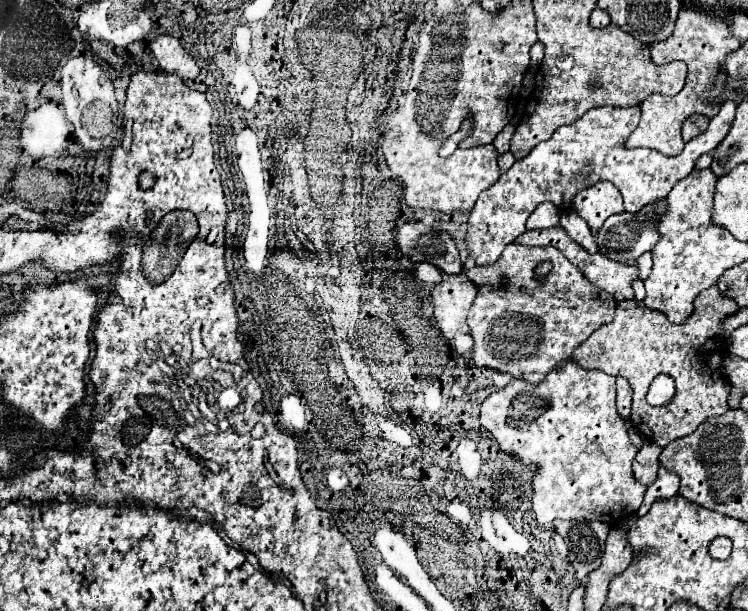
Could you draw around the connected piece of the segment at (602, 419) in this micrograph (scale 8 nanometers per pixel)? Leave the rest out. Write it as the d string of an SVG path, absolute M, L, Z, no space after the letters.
M566 362L562 364L562 370L552 370L546 380L542 380L540 384L530 384L530 382L524 382L524 380L516 380L514 378L514 388L508 388L508 384L504 388L496 388L496 386L486 386L486 388L480 388L480 368L470 368L470 372L466 376L462 376L454 386L452 386L452 392L458 400L458 406L462 406L462 412L464 412L464 418L470 418L470 414L474 416L474 420L480 416L480 424L484 424L484 428L498 440L500 448L508 454L514 454L516 458L522 458L524 462L528 464L538 464L538 474L532 478L532 486L534 486L534 498L532 498L532 506L534 506L534 516L540 524L552 524L554 520L558 518L564 518L564 520L620 520L622 516L628 518L630 514L634 514L642 500L644 500L644 494L646 494L646 486L638 484L638 480L634 478L634 472L632 472L632 462L636 458L636 452L638 448L630 442L628 438L628 430L624 428L624 422L622 418L618 416L616 410L616 386L614 386L616 378L614 376L608 376L608 374L600 370L586 370L580 367L576 362Z

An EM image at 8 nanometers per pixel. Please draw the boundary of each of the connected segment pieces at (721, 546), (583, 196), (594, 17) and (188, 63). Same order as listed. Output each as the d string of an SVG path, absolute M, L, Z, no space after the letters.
M716 538L714 540L714 546L710 546L710 556L712 558L728 558L730 556L730 550L732 550L732 542L726 538Z
M600 182L594 184L590 190L578 192L574 200L574 208L588 222L592 230L598 230L608 216L624 210L618 188L614 188L608 182Z
M596 7L590 16L590 25L593 28L604 28L611 23L610 16Z
M158 36L154 42L150 42L150 50L160 68L168 74L176 74L184 80L194 80L200 74L196 60L182 48L178 38Z

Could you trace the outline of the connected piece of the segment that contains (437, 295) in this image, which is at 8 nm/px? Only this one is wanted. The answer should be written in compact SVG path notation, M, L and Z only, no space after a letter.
M464 272L460 274L444 274L444 280L434 288L434 306L436 316L452 316L466 314L476 298L476 286L468 280Z

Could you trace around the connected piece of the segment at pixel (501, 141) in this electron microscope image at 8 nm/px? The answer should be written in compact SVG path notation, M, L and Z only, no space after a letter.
M508 122L506 126L504 126L504 130L494 138L494 146L498 148L498 152L508 152L510 150L510 138L512 138L512 134L514 134L514 128L516 128L516 124L514 122Z

